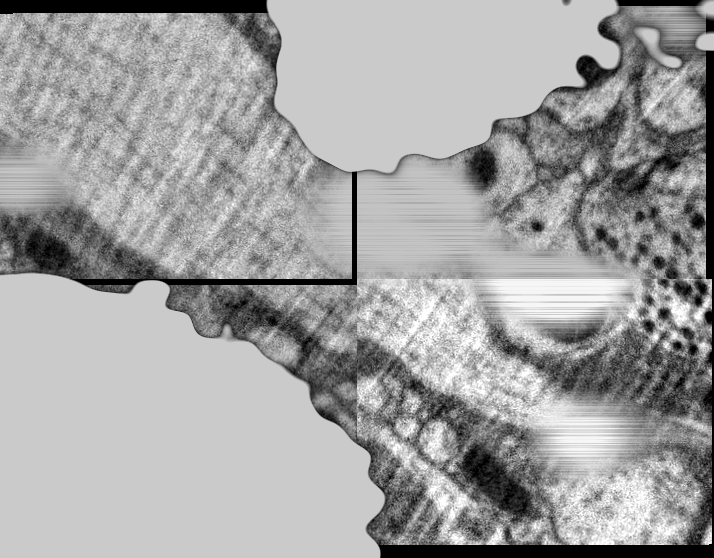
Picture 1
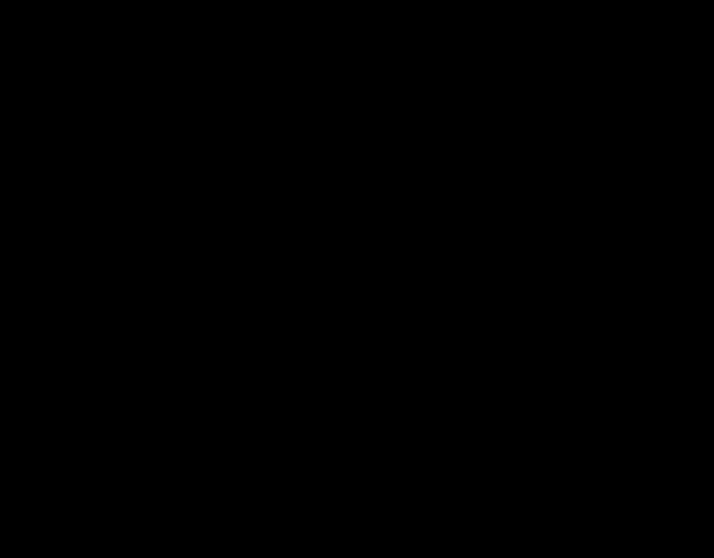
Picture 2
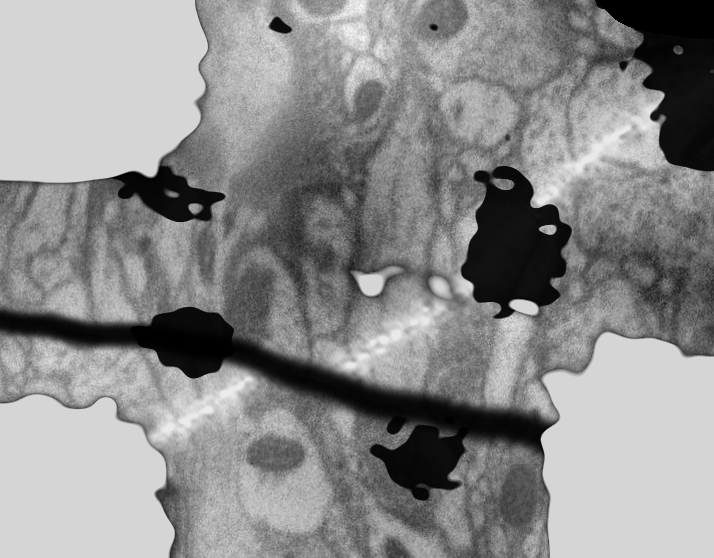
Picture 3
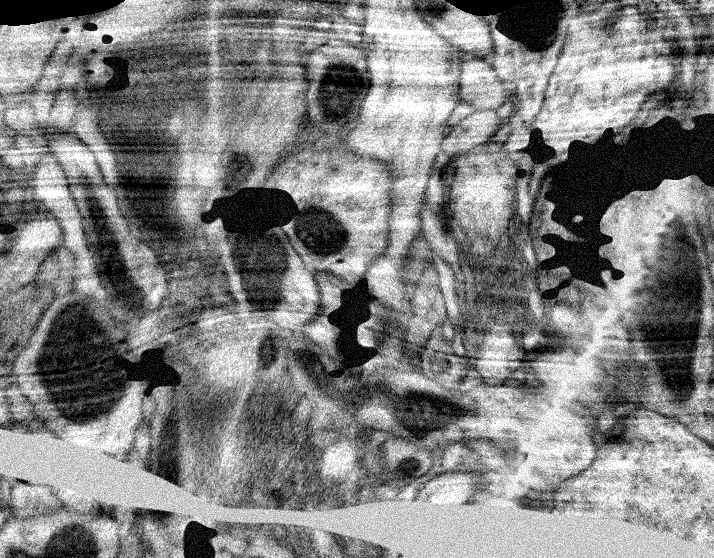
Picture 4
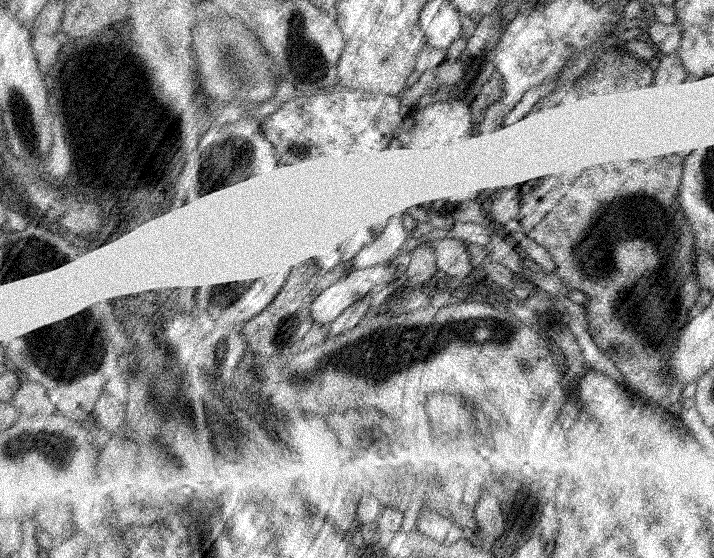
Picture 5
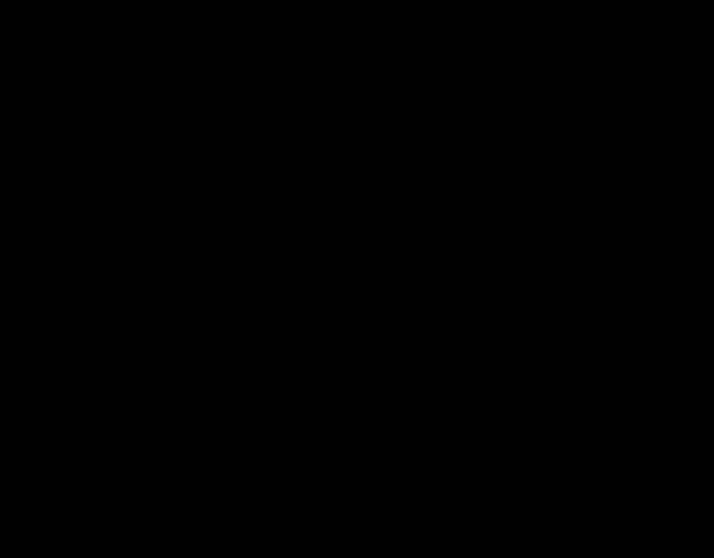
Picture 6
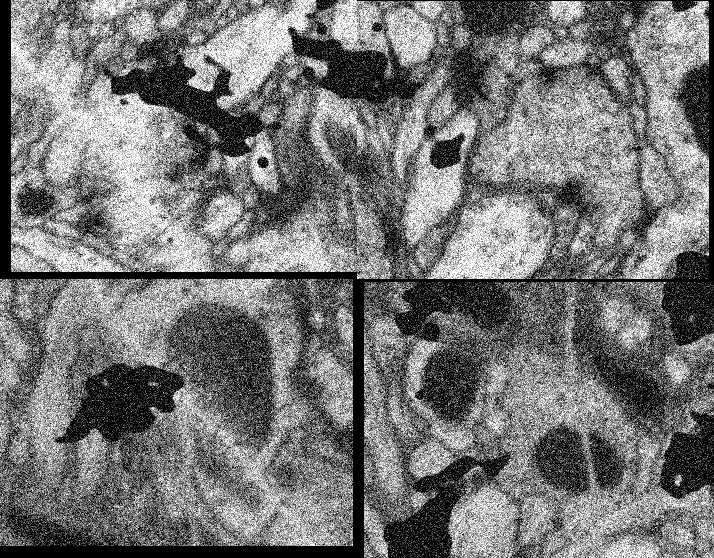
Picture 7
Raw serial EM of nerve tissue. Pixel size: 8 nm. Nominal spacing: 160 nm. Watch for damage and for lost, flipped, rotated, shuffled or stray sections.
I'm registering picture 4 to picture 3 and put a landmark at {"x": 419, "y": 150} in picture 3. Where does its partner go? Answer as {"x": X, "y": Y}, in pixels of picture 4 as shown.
{"x": 409, "y": 114}

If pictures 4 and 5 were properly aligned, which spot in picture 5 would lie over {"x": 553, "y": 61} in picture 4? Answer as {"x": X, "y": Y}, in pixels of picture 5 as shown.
{"x": 505, "y": 7}

